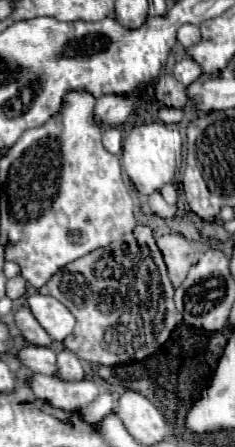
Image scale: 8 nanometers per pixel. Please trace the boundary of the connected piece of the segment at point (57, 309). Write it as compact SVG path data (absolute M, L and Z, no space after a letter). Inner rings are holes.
M33 294L29 296L29 308L35 314L37 322L51 334L55 342L61 342L65 336L73 332L75 318L73 314L53 296L43 296L43 294Z

